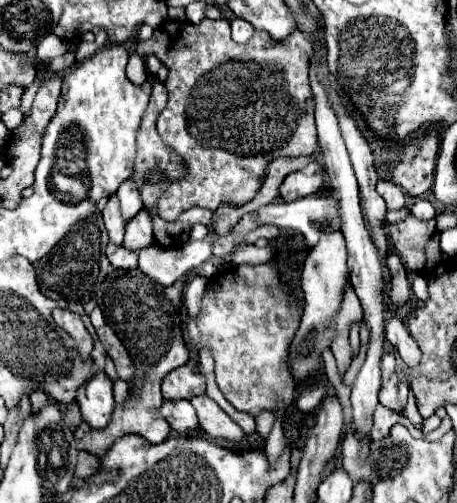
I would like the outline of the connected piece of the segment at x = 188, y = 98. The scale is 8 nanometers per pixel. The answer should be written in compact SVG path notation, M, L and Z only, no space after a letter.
M204 18L198 26L190 22L168 22L156 28L150 40L138 44L136 52L154 52L168 68L168 106L158 116L158 134L186 166L186 174L172 182L158 198L156 214L162 220L176 220L178 214L192 206L202 206L212 212L220 204L244 206L260 190L272 160L280 156L310 156L318 148L308 72L312 46L300 30L294 30L282 42L272 40L268 32L256 30L252 40L236 44L230 38L230 22L224 22L224 18Z

